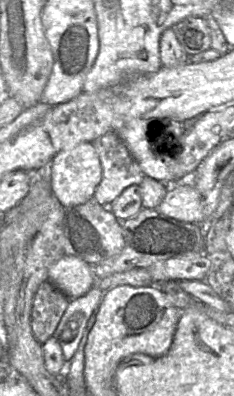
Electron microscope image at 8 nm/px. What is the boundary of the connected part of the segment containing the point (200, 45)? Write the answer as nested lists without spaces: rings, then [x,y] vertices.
[[[186,17],[172,28],[187,56],[203,52],[211,46],[209,28],[202,17]]]

